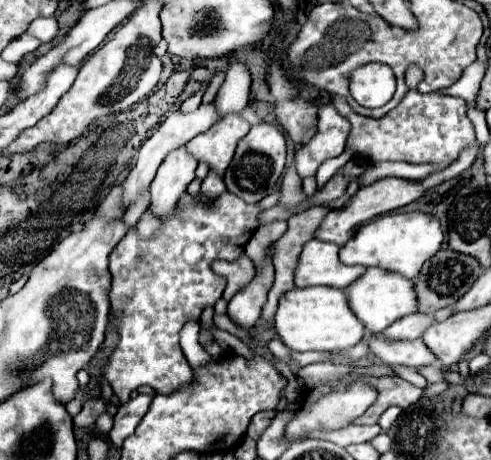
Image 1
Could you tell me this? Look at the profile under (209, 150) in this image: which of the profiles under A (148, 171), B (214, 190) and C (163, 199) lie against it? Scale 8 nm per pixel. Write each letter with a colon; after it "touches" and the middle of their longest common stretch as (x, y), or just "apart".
A: touches (201, 133)
B: touches (216, 173)
C: touches (191, 155)

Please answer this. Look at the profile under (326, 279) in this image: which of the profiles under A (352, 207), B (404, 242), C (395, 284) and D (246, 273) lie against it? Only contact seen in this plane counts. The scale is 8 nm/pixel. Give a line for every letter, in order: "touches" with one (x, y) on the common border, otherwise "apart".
A: touches (327, 241)
B: touches (348, 264)
C: touches (357, 278)
D: apart

